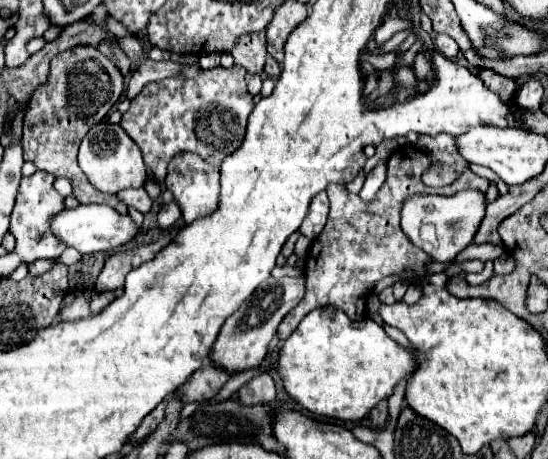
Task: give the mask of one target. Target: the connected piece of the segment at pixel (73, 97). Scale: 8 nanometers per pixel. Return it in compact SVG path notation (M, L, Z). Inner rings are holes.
M71 47L71 51L61 51L51 59L49 83L41 85L29 103L21 137L25 161L33 161L37 169L55 177L67 177L79 203L103 203L121 211L121 215L127 213L127 207L115 195L91 187L77 163L77 151L83 135L109 113L109 109L119 101L123 89L125 83L121 71L97 47Z

